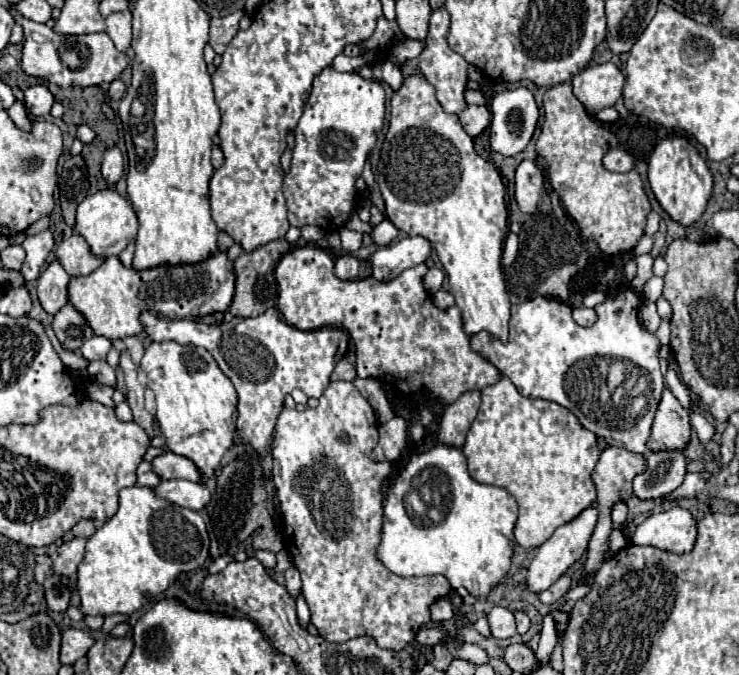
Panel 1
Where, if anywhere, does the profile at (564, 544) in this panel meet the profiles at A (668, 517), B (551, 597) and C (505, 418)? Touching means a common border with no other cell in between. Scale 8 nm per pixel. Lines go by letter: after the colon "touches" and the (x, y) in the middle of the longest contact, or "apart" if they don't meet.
A: apart
B: touches (552, 583)
C: touches (564, 524)

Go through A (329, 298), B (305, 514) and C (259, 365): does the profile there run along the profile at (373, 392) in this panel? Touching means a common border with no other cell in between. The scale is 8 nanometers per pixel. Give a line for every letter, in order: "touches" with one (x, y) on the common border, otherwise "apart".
A: touches (370, 377)
B: touches (367, 401)
C: apart

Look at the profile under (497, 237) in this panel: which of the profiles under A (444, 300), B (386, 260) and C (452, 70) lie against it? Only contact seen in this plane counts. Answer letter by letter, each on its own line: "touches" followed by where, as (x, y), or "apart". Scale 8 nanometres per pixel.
A: touches (452, 295)
B: touches (420, 236)
C: touches (435, 91)

